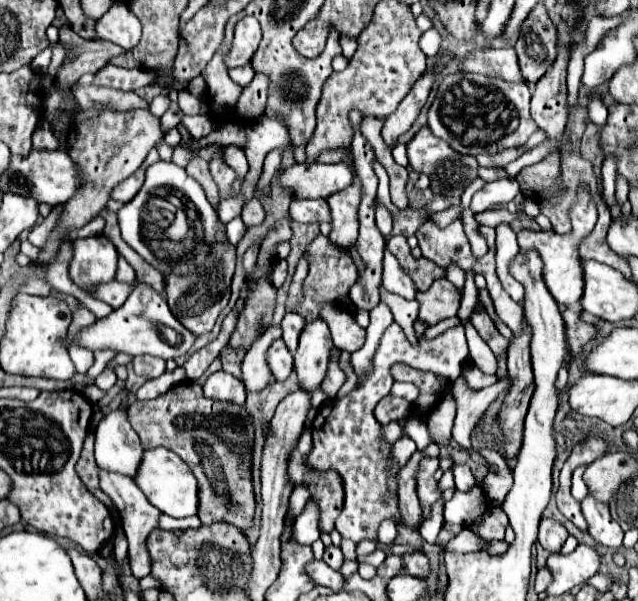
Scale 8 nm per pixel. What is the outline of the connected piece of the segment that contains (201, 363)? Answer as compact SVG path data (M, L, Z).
M234 307L232 313L224 319L224 323L222 323L222 331L220 331L218 339L212 341L212 345L208 345L208 347L196 351L194 355L190 355L190 357L186 359L184 369L186 369L190 381L200 379L200 377L204 375L204 371L208 369L208 365L210 365L210 363L218 357L218 353L226 347L226 343L228 343L232 331L234 331L234 325L236 325L236 311L238 311L238 307Z

